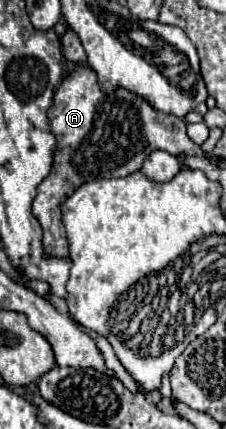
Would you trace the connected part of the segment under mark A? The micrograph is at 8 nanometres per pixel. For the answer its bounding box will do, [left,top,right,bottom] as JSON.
[33,65,209,257]

